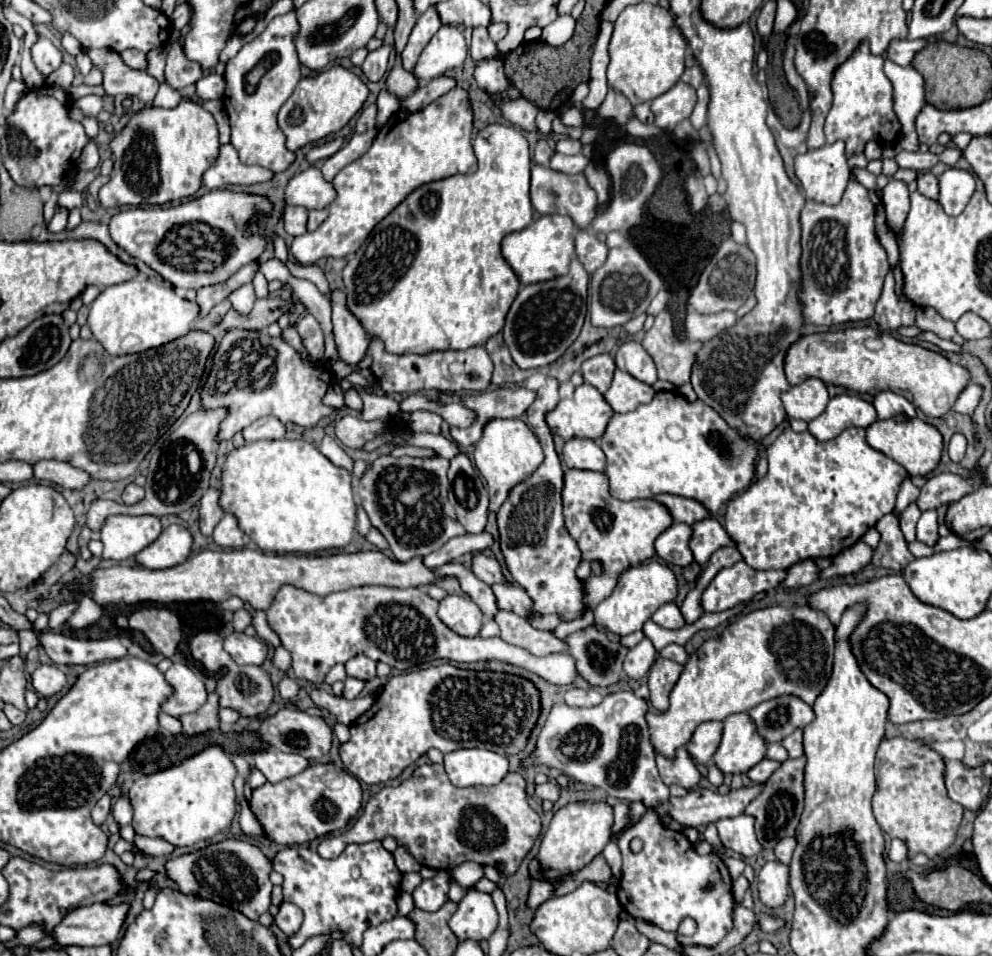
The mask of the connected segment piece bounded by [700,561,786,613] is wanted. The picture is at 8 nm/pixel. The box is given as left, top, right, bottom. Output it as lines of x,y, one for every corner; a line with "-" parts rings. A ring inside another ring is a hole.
744,561
732,567
720,569
710,585
702,591
700,605
704,613
716,613
732,609
740,603
750,601
762,591
776,589
786,577
786,571
760,571
756,573

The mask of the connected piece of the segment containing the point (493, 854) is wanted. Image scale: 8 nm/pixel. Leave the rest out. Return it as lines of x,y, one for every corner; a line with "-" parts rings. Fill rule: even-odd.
426,763
426,765
416,767
414,773
412,773
412,777
406,779
406,781
402,781
400,785
380,789
380,791
366,803
366,807
364,807
362,815
358,817
358,821
354,823
354,827
350,827
348,831
340,833
340,835
332,835
332,837
322,839
322,841
318,843
318,847
316,847
316,851
318,851
320,857
324,857
324,859
334,859
334,857
338,857
338,855
346,849
346,845
350,845
350,843
368,843
368,841
376,841
376,839
382,841
384,837
394,837
396,843
398,843
400,847
404,847
404,849
406,849
420,865
424,865
424,867
430,867
430,869
454,869
454,867
458,867
458,865
464,863
464,861
476,861
476,863
480,863
480,865
492,865
492,867
496,867
498,863
502,863
502,865
504,865
502,873
508,877
508,875
512,875
512,873
518,869
518,865
522,863
522,859
526,857
526,853
532,849
532,845
534,845
538,833
540,833
540,815
538,815
538,813
530,807
530,803
528,803
526,783
524,783
524,779
522,779
520,773
508,773
508,775
506,775
498,785
494,785
494,787
484,787
484,789
456,789
456,787
448,781
448,775
444,773
444,767
442,767
442,765
438,765
438,763

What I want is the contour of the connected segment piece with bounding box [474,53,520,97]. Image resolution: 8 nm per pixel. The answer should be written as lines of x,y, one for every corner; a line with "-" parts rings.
502,53
492,59
480,59
474,69
474,79
478,81
478,87
486,93
496,93
496,89
500,89
504,97
520,97
520,93
516,93
516,87
504,75
502,65

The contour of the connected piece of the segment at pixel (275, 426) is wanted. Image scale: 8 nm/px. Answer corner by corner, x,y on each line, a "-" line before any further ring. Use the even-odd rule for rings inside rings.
260,417
258,421
242,429
242,437
246,443
260,441
260,439
282,439
284,433
286,429
276,417

